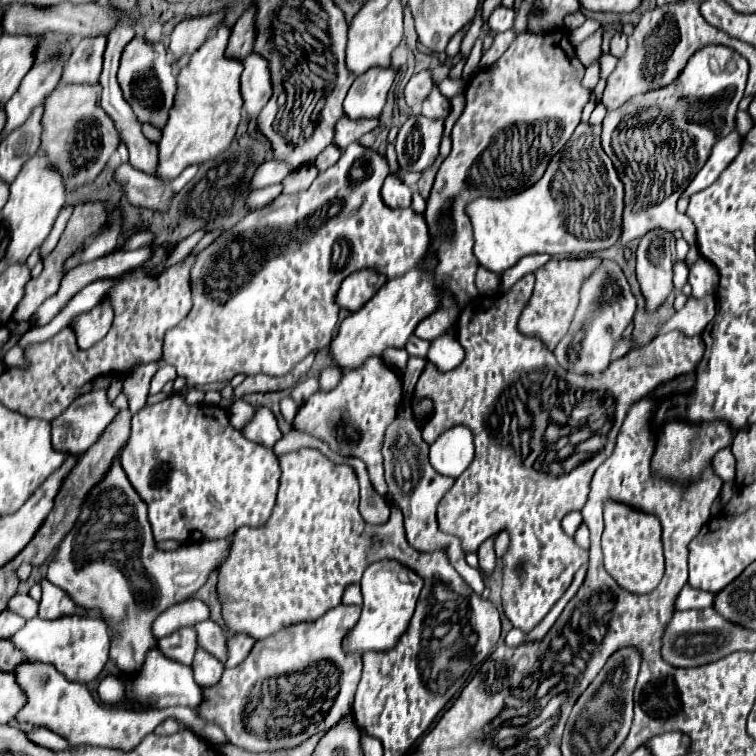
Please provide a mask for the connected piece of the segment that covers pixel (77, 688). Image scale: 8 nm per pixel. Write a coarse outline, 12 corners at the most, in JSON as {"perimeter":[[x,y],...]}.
{"perimeter":[[18,664],[28,702],[16,722],[70,746],[130,750],[170,716],[210,742],[216,724],[192,708],[110,708],[54,664]]}

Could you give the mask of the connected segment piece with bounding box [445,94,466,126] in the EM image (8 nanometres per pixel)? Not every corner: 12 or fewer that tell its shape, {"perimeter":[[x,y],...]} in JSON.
{"perimeter":[[457,95],[450,100],[451,111],[445,126],[455,124],[466,104],[465,96]]}

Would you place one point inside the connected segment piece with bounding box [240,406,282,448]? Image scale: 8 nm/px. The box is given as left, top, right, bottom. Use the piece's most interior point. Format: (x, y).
(262, 428)

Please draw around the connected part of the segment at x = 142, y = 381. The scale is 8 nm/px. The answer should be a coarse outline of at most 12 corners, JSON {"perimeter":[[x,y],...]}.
{"perimeter":[[160,364],[126,376],[122,392],[135,415],[145,406],[150,378]]}

